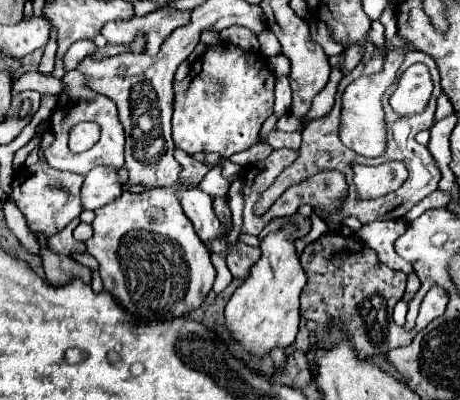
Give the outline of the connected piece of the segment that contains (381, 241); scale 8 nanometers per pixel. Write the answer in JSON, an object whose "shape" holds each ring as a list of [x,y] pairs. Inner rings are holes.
{"shape":[[[403,218],[373,221],[373,223],[363,225],[357,235],[359,235],[361,241],[377,251],[379,259],[387,267],[393,267],[393,269],[403,271],[403,273],[411,273],[413,267],[403,257],[399,257],[394,248],[394,243],[405,233],[406,229],[407,223]]]}

